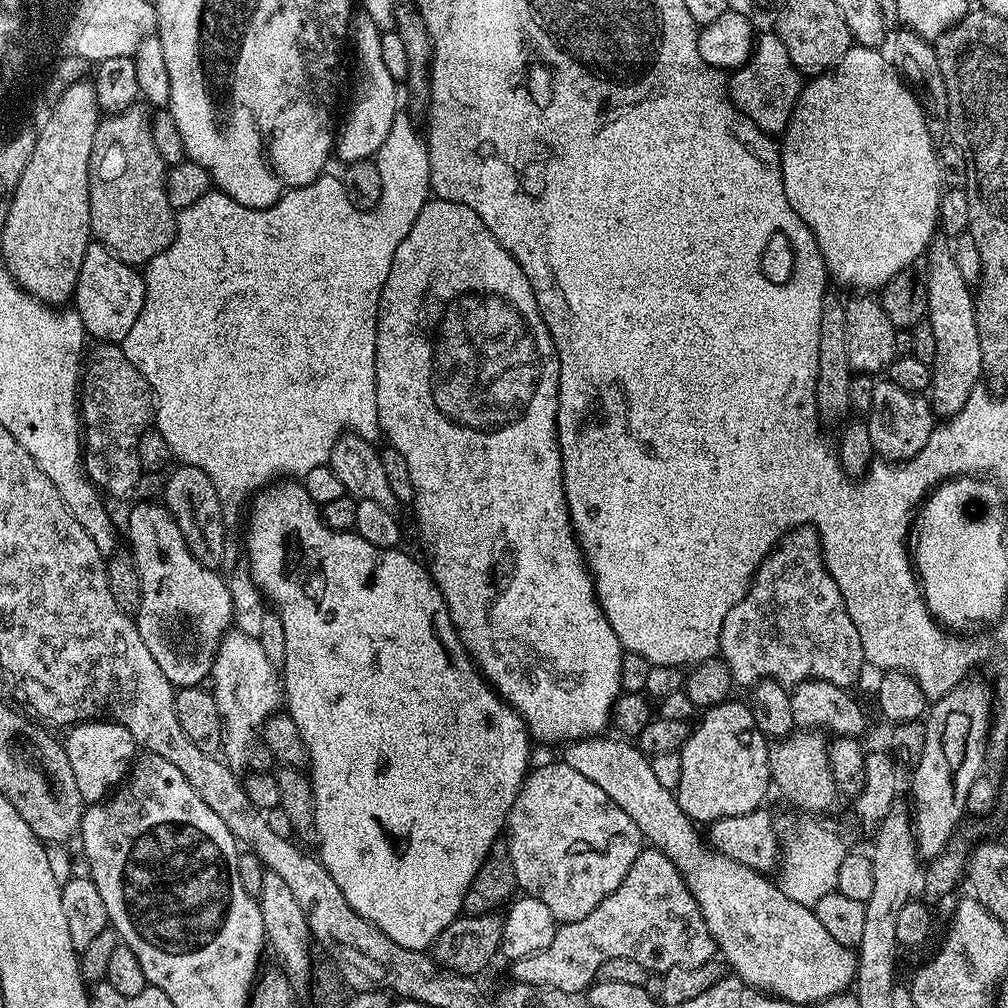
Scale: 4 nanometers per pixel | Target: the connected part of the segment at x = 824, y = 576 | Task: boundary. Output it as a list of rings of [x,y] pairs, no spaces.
[[[805,526],[789,532],[758,566],[758,570],[752,575],[752,584],[748,587],[748,592],[742,598],[742,602],[738,602],[738,606],[734,606],[734,610],[730,610],[730,614],[726,614],[726,622],[722,622],[719,655],[722,657],[724,663],[728,665],[733,685],[740,687],[741,684],[745,690],[751,689],[762,680],[777,680],[779,684],[785,686],[795,686],[803,680],[825,680],[839,688],[845,690],[851,689],[850,686],[859,678],[860,671],[866,668],[864,651],[862,650],[862,638],[858,634],[858,626],[854,626],[854,622],[846,610],[846,602],[842,598],[842,594],[838,590],[834,578],[828,572],[828,567],[824,565],[824,553],[820,543],[820,535],[816,532],[815,528]]]

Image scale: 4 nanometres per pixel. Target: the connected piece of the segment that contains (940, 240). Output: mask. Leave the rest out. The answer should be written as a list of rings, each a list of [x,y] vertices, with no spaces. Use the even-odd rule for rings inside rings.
[[[943,234],[933,236],[928,246],[928,315],[926,322],[934,330],[934,362],[931,364],[932,386],[930,403],[937,417],[957,416],[966,406],[966,398],[985,375],[982,346],[978,338],[976,302],[973,289],[958,270],[953,241]],[[981,376],[981,380],[980,380]]]

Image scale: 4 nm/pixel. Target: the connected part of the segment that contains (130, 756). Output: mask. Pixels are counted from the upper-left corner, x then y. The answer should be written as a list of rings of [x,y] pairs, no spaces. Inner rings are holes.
[[[93,720],[77,724],[71,729],[68,740],[63,741],[64,753],[70,758],[70,770],[74,770],[74,782],[78,784],[78,794],[85,802],[95,802],[105,799],[127,776],[129,767],[137,755],[136,739],[120,724],[113,724],[111,720]]]

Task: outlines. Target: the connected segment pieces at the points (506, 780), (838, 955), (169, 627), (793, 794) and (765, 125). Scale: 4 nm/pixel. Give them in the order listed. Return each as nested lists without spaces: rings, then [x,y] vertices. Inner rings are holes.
[[[273,482],[255,493],[246,512],[246,524],[247,520],[244,548],[248,551],[248,575],[260,587],[261,597],[282,622],[282,634],[286,638],[282,700],[287,715],[292,716],[294,726],[298,726],[302,742],[306,742],[307,767],[312,768],[310,779],[316,819],[314,836],[320,839],[318,859],[330,878],[338,882],[338,890],[346,894],[346,902],[350,902],[359,916],[378,926],[386,938],[415,952],[431,949],[438,934],[442,934],[442,930],[446,930],[446,926],[450,926],[450,922],[461,915],[466,890],[472,885],[474,874],[478,874],[486,854],[497,843],[499,836],[496,835],[505,831],[510,806],[514,806],[514,798],[518,798],[524,778],[530,771],[528,759],[532,756],[533,745],[530,743],[528,725],[480,675],[452,624],[436,581],[423,563],[420,565],[414,557],[400,552],[399,547],[370,546],[370,542],[356,535],[355,531],[339,532],[326,526],[320,517],[320,508],[312,501],[310,494],[306,494],[300,482]]]
[[[602,734],[590,736],[586,740],[571,741],[563,749],[563,763],[574,766],[578,774],[590,778],[594,786],[606,790],[606,794],[610,794],[610,798],[614,798],[614,802],[618,802],[618,806],[622,806],[622,810],[626,810],[626,814],[634,818],[634,826],[638,826],[641,837],[651,847],[664,852],[670,862],[674,862],[706,922],[706,930],[710,930],[714,938],[723,963],[752,988],[766,992],[769,996],[789,1000],[797,1006],[815,1006],[819,1000],[827,1000],[834,994],[849,991],[856,979],[857,953],[845,944],[834,942],[834,938],[826,934],[826,926],[818,922],[815,911],[809,905],[786,898],[782,889],[773,881],[771,884],[765,875],[747,868],[729,856],[723,856],[705,841],[704,845],[696,833],[697,825],[684,813],[682,806],[678,806],[675,791],[658,782],[651,759],[627,739],[607,740],[606,737],[607,735]]]
[[[163,503],[136,504],[128,516],[128,540],[132,561],[136,563],[138,578],[142,582],[140,609],[135,612],[136,629],[146,642],[146,650],[154,654],[154,662],[166,674],[166,678],[177,689],[195,688],[209,679],[212,670],[212,659],[225,632],[232,624],[232,603],[230,590],[225,577],[219,571],[204,568],[188,549],[182,530],[174,522]]]
[[[796,730],[768,749],[768,770],[775,791],[777,788],[790,803],[808,812],[824,812],[838,799],[836,783],[830,774],[829,745],[823,738],[816,730]]]
[[[768,30],[764,37],[754,44],[752,57],[731,73],[728,81],[728,99],[744,116],[749,116],[763,132],[769,134],[783,133],[788,127],[794,106],[800,97],[802,74],[790,62],[786,46],[777,38],[775,31]]]

